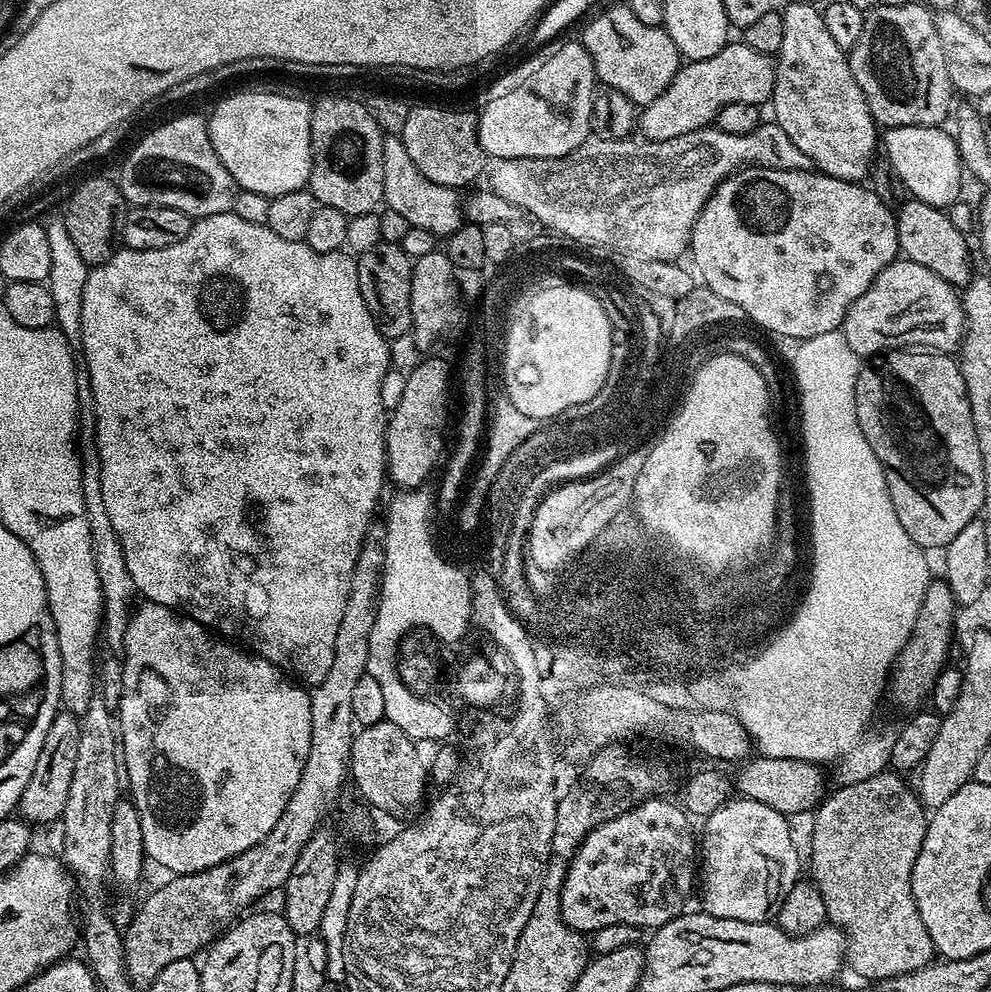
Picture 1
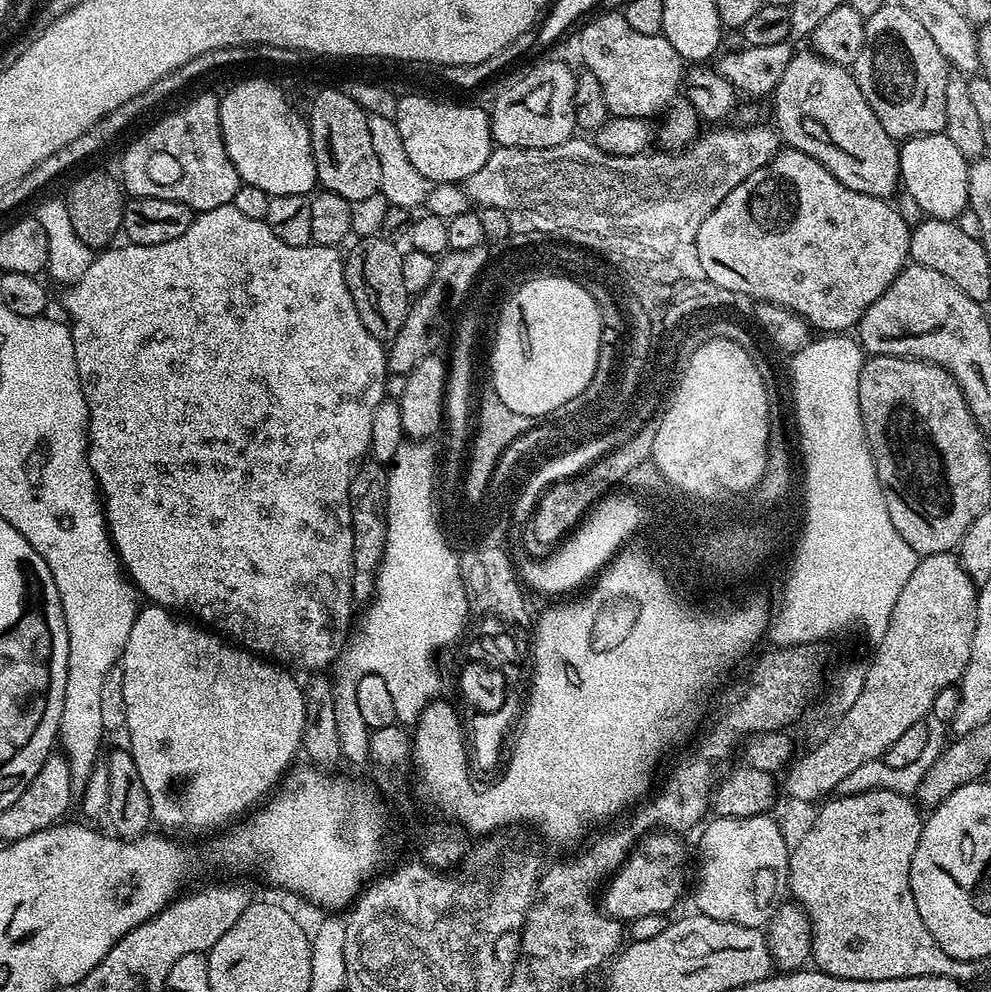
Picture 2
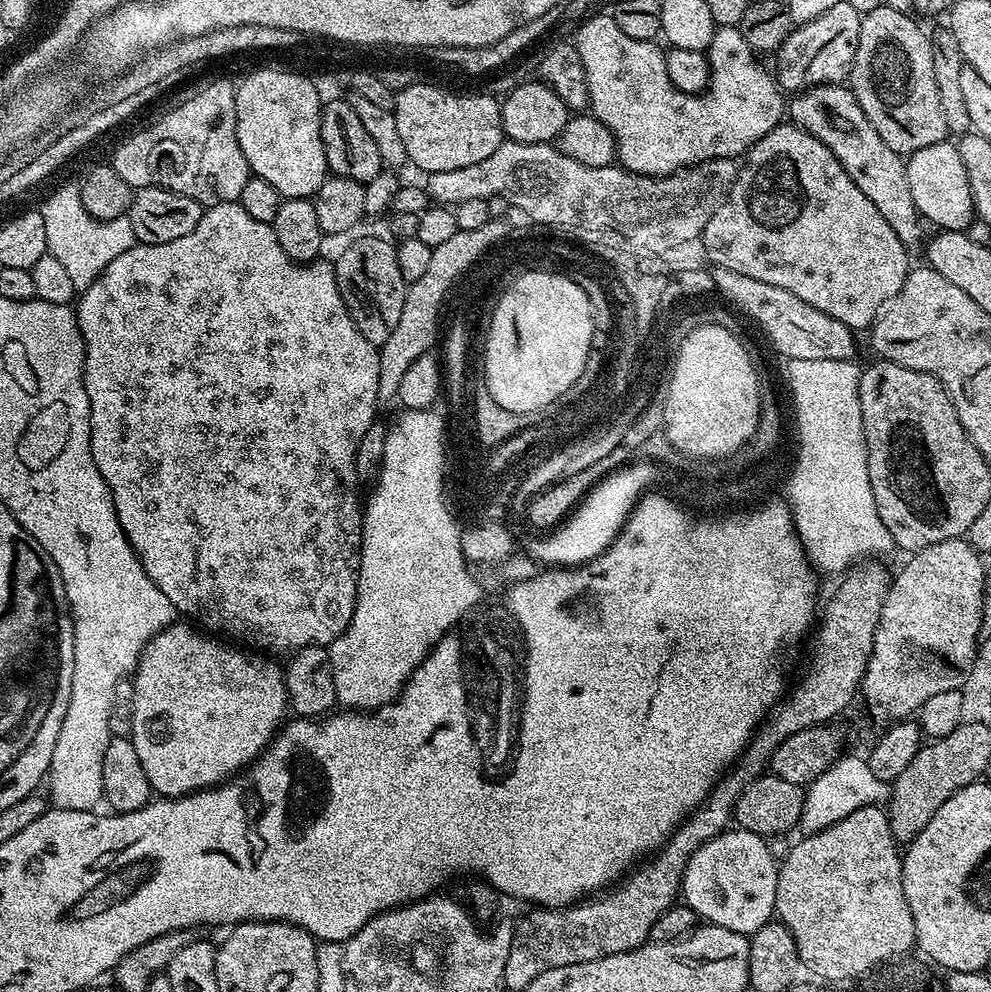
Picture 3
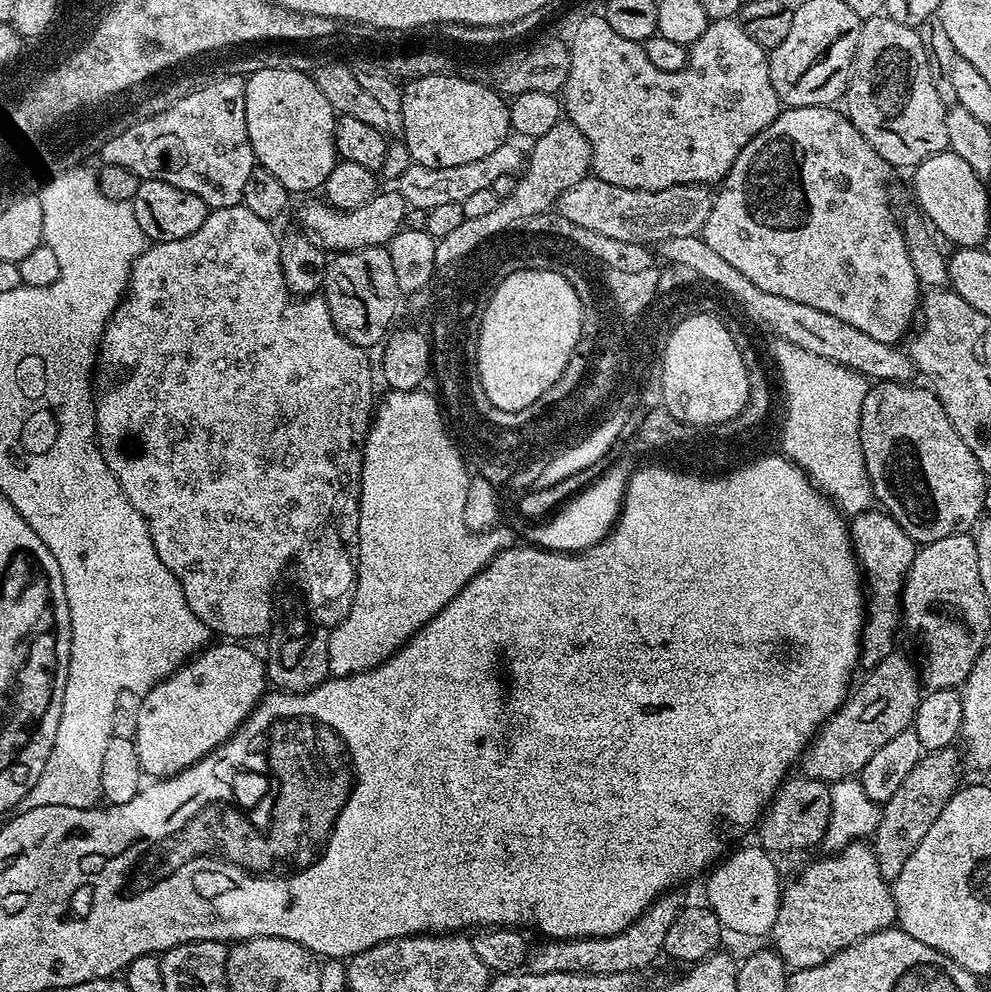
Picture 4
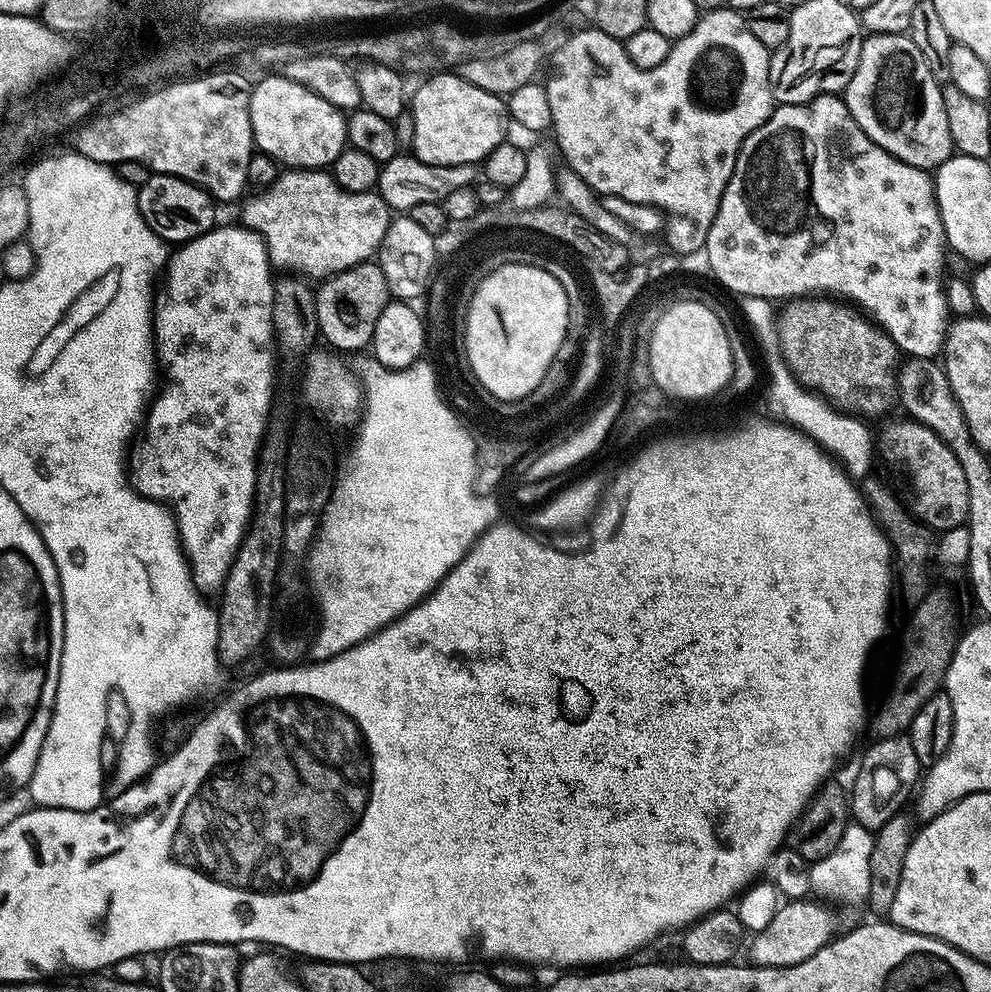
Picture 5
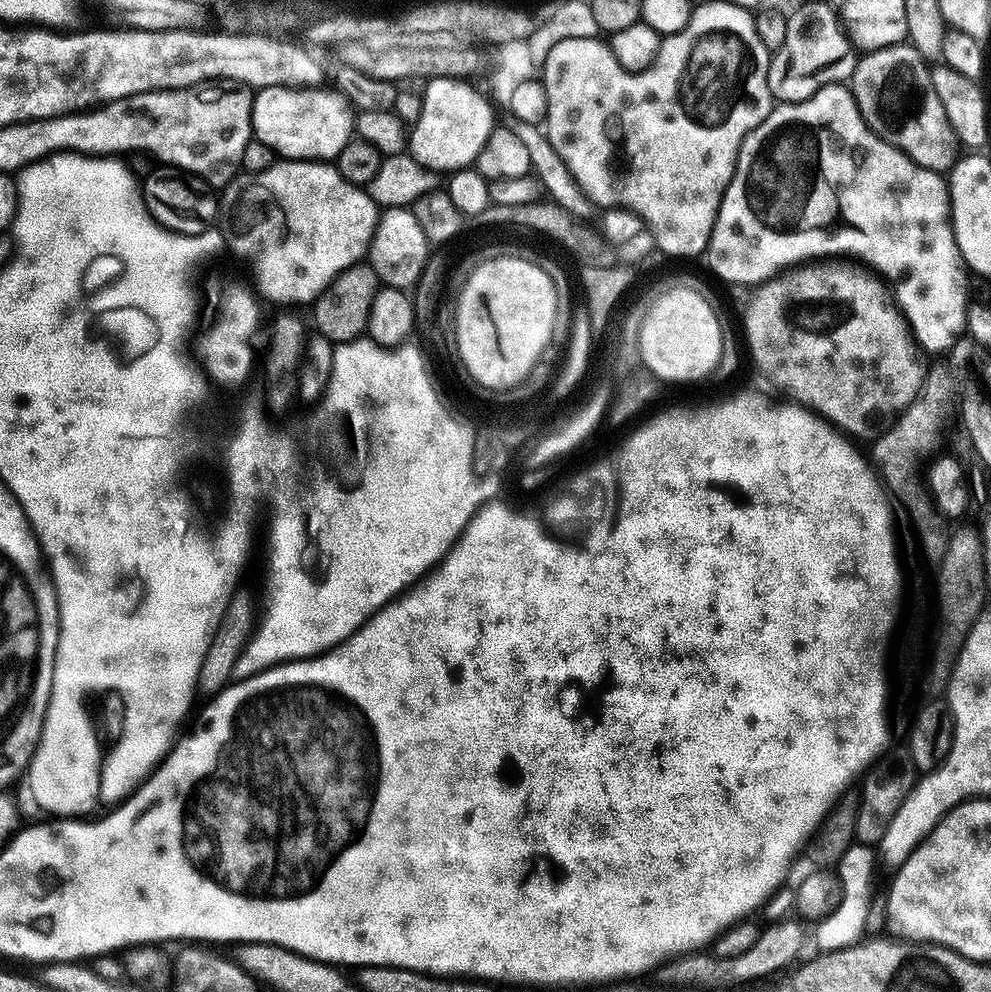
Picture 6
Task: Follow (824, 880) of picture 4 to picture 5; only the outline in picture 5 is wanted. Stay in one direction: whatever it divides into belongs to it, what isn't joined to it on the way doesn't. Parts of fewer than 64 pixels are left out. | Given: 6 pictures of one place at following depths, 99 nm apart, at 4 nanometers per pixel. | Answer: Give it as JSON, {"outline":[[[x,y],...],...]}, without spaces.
{"outline":[[[812,898],[789,899],[781,903],[770,924],[751,937],[753,939],[751,959],[762,968],[781,968],[806,962],[810,954],[818,954],[818,950],[829,944],[838,932],[836,920],[826,905],[828,904]]]}

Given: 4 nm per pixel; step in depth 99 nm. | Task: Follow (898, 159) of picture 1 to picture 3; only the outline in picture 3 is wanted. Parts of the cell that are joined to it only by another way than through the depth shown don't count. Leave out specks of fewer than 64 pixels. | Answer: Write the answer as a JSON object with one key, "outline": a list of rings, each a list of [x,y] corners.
{"outline":[[[948,143],[926,146],[907,157],[910,194],[914,194],[916,209],[929,225],[937,224],[937,229],[949,232],[962,232],[974,219],[970,182],[966,182],[966,170],[962,166],[956,144]]]}

